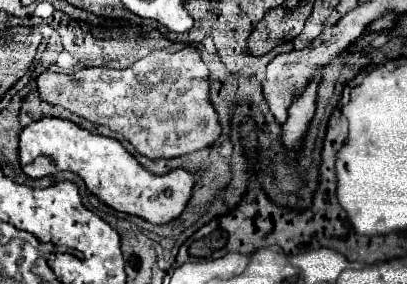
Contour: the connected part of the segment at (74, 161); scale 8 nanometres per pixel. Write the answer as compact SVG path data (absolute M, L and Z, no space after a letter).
M38 119L22 129L20 133L20 165L28 177L40 179L58 171L72 171L80 175L90 193L94 193L108 207L146 219L148 223L162 225L176 219L190 195L194 177L188 171L176 169L168 175L148 173L130 153L110 137L94 135L80 129L68 119Z

